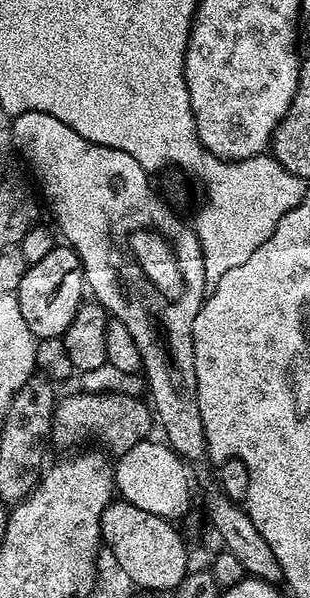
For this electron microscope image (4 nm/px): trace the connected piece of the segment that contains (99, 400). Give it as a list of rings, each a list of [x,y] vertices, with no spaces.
[[[78,392],[68,398],[60,397],[55,404],[55,415],[51,417],[51,442],[59,446],[75,446],[82,438],[100,438],[111,456],[130,455],[147,438],[153,426],[153,411],[142,397],[133,394],[89,394]]]

